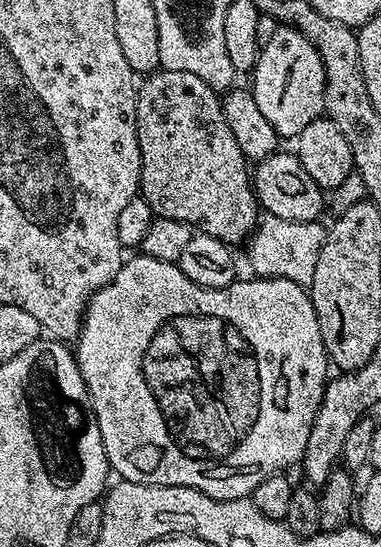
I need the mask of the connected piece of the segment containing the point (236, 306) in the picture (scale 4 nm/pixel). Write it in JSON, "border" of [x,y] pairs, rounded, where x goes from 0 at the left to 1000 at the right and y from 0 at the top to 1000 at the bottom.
{"border":[[[349,464],[349,468],[320,481],[312,501],[302,501],[302,508],[281,523],[270,523],[270,530],[249,536],[234,548],[234,565],[223,570],[223,587],[215,592],[213,611],[197,623],[197,649],[202,653],[202,667],[218,684],[218,698],[234,715],[234,726],[244,737],[244,755],[260,771],[260,793],[270,801],[270,823],[286,839],[289,857],[315,876],[341,878],[344,881],[365,881],[367,885],[436,885],[438,888],[491,888],[522,896],[533,903],[543,903],[567,914],[640,914],[661,909],[669,888],[680,888],[680,881],[690,881],[690,874],[711,874],[730,867],[745,865],[748,856],[759,856],[787,843],[795,823],[806,823],[806,799],[816,793],[816,771],[827,771],[827,757],[837,750],[837,735],[848,735],[848,720],[853,718],[853,704],[869,693],[869,667],[864,664],[864,649],[848,633],[848,611],[837,603],[837,581],[827,581],[827,559],[816,552],[808,532],[793,521],[745,512],[743,508],[625,508],[612,517],[598,519],[593,527],[535,527],[512,516],[501,516],[501,508],[491,508],[491,501],[480,501],[480,494],[470,494],[462,483],[449,479],[417,479],[417,472],[396,472],[378,464]]]}

